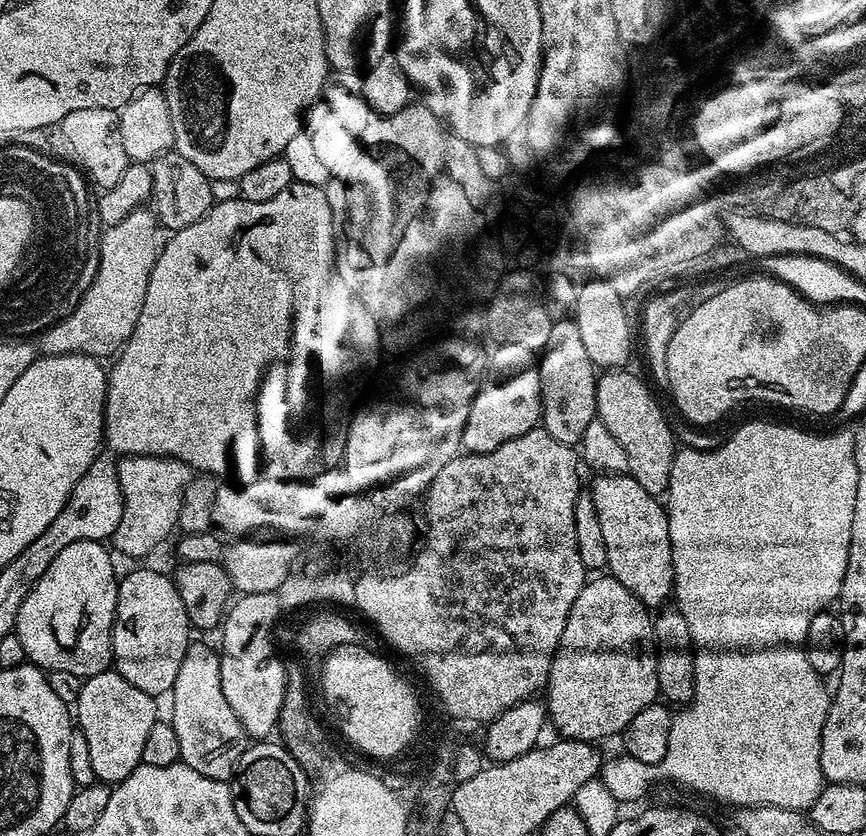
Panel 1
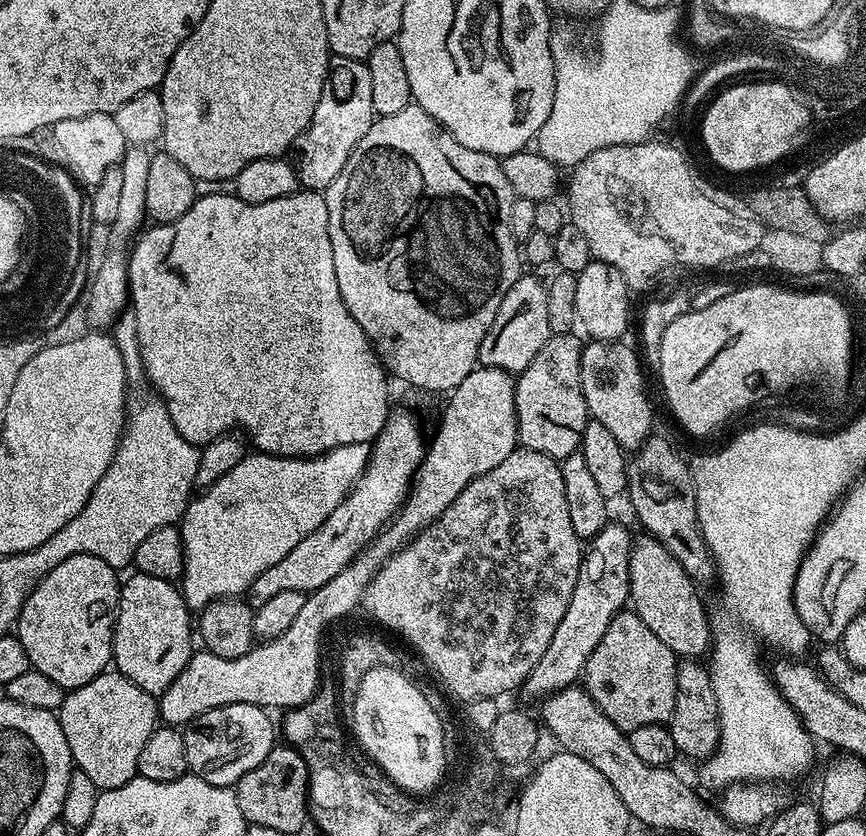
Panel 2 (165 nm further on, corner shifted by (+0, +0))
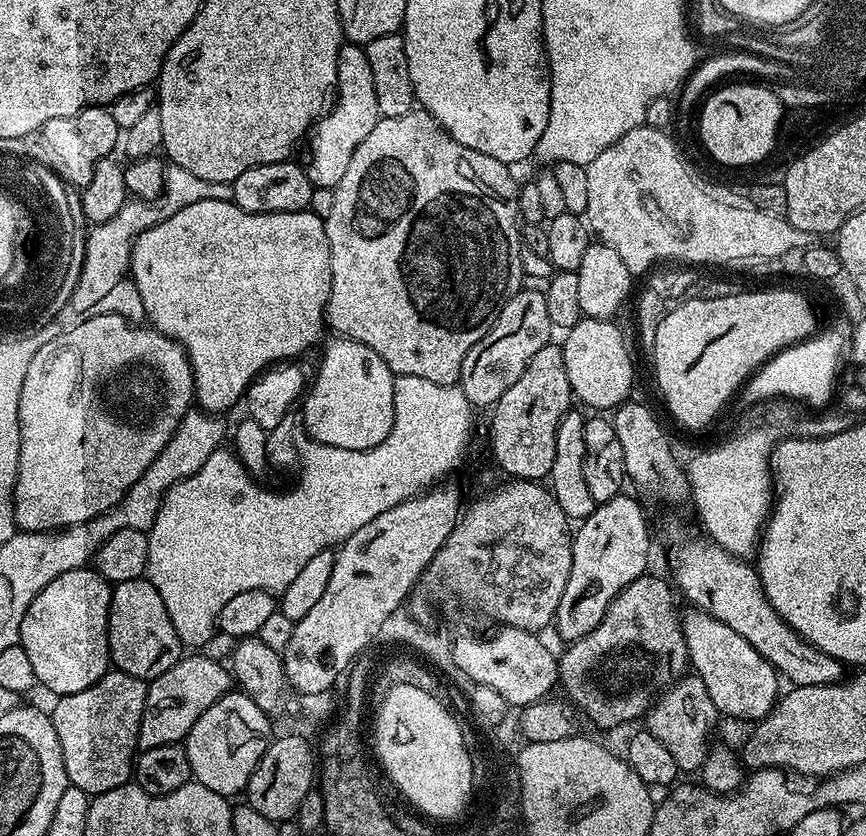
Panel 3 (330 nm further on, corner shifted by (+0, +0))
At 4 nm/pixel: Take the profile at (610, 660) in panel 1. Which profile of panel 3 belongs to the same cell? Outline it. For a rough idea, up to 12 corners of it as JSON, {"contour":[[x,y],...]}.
{"contour":[[681,675],[648,709],[647,732],[681,773],[710,751],[718,713],[696,675]]}

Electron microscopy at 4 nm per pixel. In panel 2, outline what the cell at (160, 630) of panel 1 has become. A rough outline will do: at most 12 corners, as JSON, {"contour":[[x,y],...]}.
{"contour":[[132,574],[112,634],[115,671],[153,694],[194,651],[173,581]]}

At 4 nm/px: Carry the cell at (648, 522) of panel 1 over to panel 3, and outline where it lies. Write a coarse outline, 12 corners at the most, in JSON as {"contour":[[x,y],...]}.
{"contour":[[685,611],[691,671],[721,717],[763,720],[772,664],[725,622]]}

